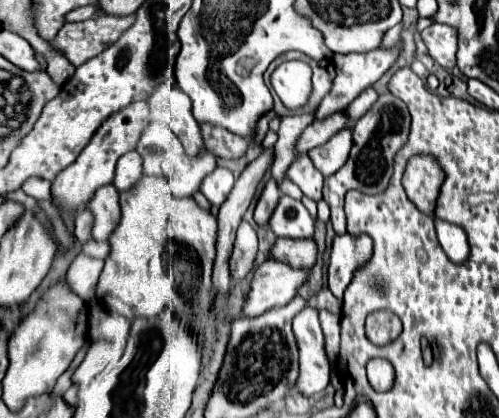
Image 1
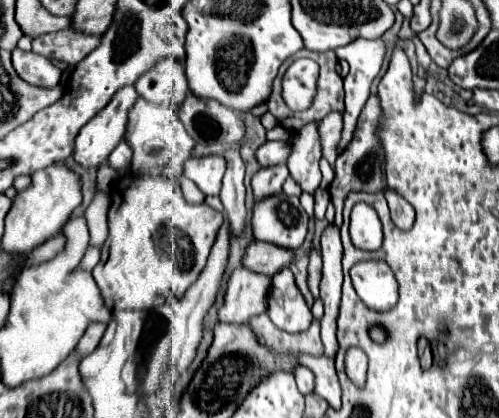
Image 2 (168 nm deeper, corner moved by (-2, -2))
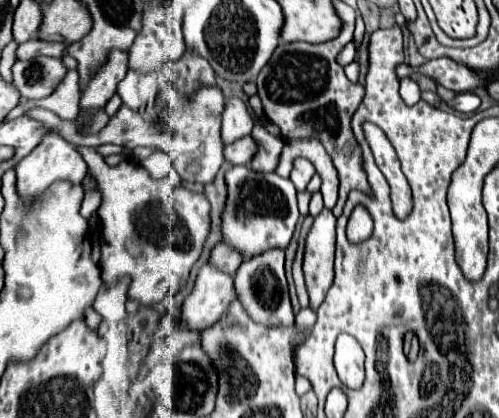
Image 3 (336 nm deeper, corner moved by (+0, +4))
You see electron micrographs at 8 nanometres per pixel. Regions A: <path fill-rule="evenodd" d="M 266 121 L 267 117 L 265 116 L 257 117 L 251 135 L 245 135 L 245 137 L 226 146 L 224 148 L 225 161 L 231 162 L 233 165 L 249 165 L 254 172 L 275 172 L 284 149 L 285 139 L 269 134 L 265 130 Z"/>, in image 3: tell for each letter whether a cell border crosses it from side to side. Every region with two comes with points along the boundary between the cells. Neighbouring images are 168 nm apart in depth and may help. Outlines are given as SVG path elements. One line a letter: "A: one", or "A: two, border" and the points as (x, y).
A: two, border (251, 134), (257, 145), (257, 150), (249, 165)

